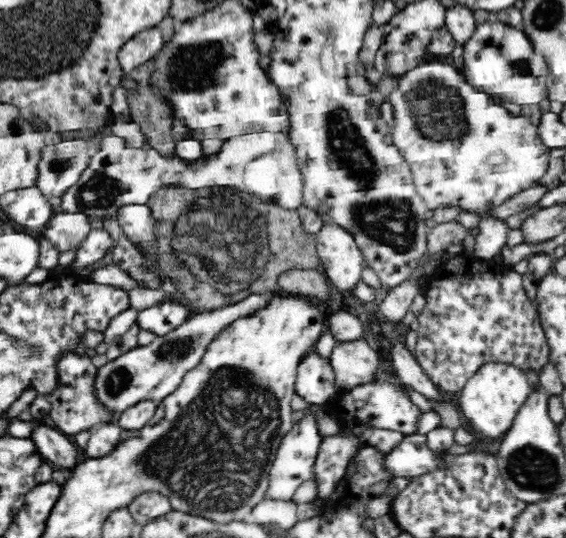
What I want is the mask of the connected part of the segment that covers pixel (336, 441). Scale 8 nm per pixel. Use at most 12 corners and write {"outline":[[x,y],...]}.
{"outline":[[341,433],[325,438],[316,458],[319,499],[336,492],[346,467],[360,451],[359,439]]}

